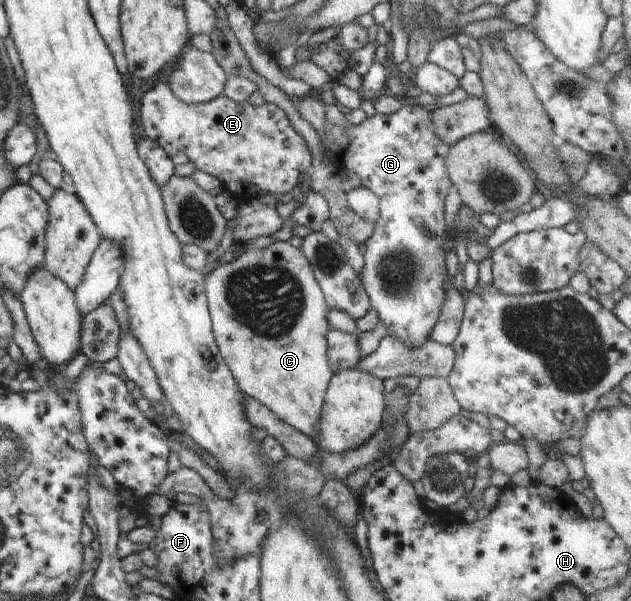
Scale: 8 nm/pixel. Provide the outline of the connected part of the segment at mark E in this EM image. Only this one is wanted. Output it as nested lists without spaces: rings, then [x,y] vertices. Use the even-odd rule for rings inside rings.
[[[158,79],[156,85],[141,98],[138,116],[141,118],[145,136],[157,142],[170,157],[177,152],[183,152],[200,173],[215,176],[235,195],[240,190],[249,190],[251,196],[260,196],[269,192],[276,196],[297,191],[301,176],[311,170],[312,156],[305,139],[293,128],[286,112],[283,112],[275,103],[253,106],[249,101],[238,103],[225,94],[221,94],[203,104],[187,104],[181,102],[171,92],[165,80]]]

